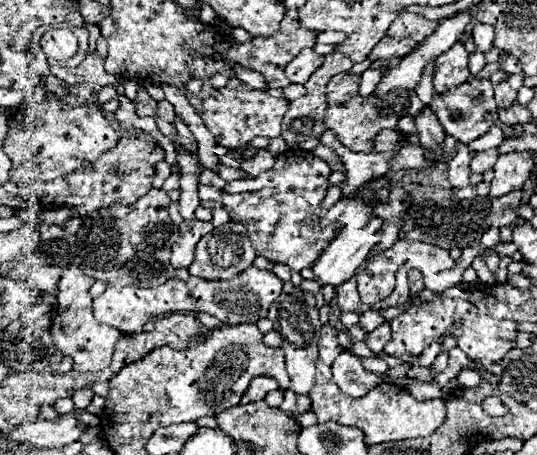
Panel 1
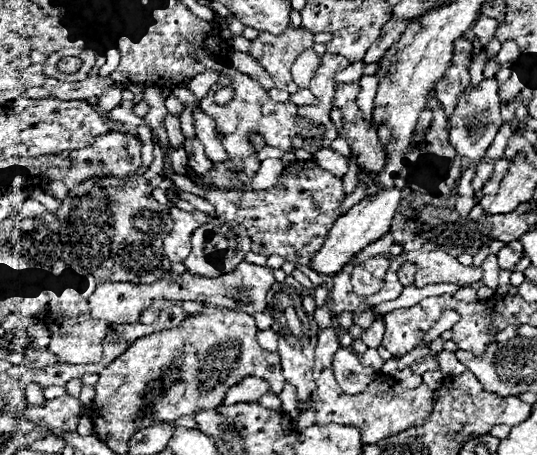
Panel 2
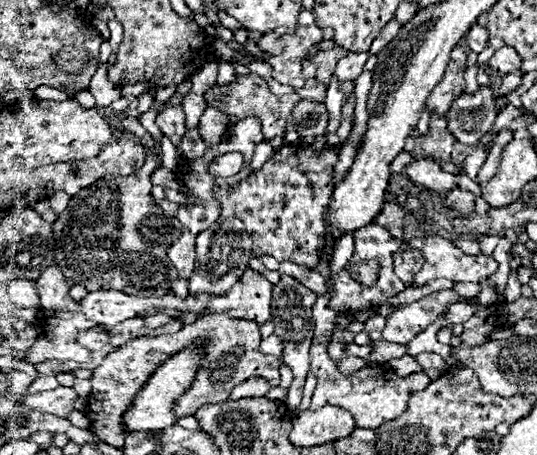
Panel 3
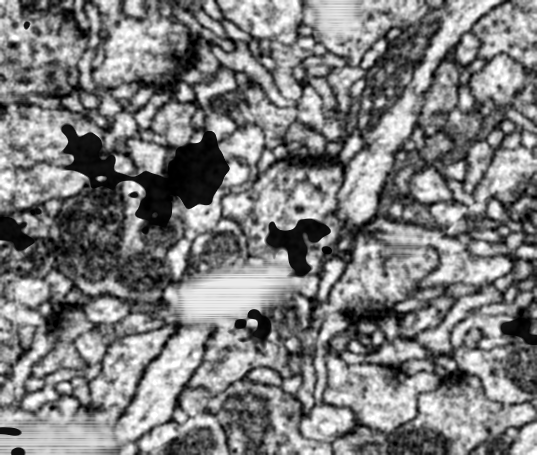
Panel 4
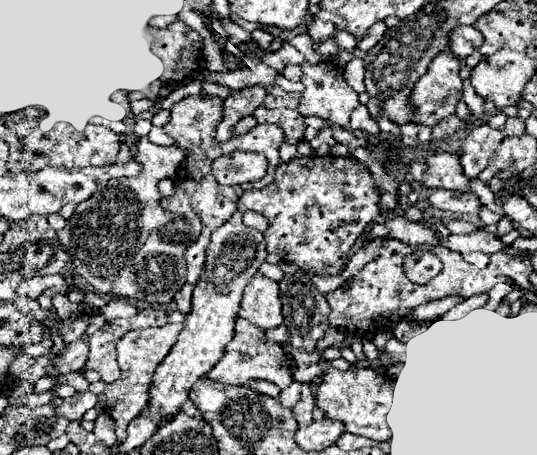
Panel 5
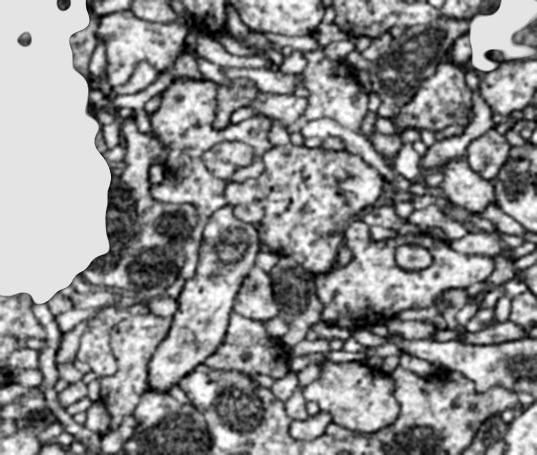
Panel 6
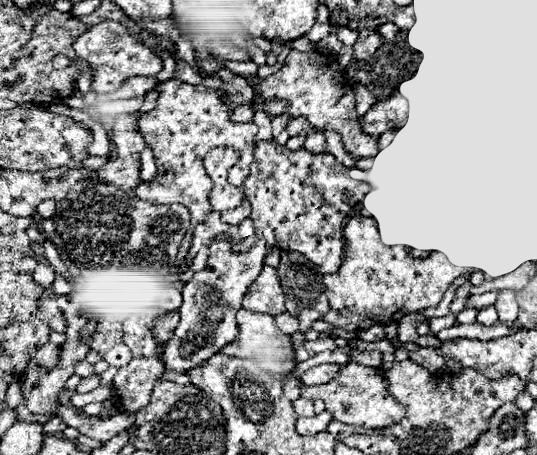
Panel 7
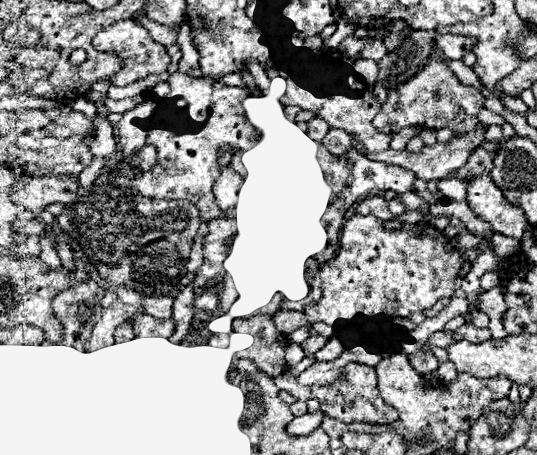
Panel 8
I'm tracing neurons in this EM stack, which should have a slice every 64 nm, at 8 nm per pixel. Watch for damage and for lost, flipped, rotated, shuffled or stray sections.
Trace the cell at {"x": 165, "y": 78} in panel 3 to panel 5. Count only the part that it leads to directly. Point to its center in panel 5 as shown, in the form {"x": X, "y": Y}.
{"x": 172, "y": 55}

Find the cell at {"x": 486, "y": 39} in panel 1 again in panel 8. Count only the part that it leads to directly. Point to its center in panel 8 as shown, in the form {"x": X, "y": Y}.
{"x": 455, "y": 47}

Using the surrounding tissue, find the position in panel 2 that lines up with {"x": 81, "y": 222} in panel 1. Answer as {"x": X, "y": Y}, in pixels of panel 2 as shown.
{"x": 66, "y": 204}

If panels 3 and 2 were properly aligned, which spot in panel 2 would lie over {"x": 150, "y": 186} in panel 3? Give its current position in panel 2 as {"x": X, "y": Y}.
{"x": 147, "y": 182}

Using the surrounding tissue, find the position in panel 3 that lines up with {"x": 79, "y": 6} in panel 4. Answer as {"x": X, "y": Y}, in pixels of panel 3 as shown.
{"x": 93, "y": 2}

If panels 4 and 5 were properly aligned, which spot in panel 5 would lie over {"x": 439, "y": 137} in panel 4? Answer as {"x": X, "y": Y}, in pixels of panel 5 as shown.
{"x": 445, "y": 124}

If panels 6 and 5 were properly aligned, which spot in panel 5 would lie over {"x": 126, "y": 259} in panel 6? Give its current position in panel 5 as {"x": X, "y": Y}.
{"x": 134, "y": 266}

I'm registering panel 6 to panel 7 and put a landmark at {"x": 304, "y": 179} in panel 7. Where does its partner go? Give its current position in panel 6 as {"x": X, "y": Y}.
{"x": 324, "y": 174}

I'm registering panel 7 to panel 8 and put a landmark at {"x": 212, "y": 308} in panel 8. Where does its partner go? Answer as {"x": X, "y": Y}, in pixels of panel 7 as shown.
{"x": 219, "y": 299}

